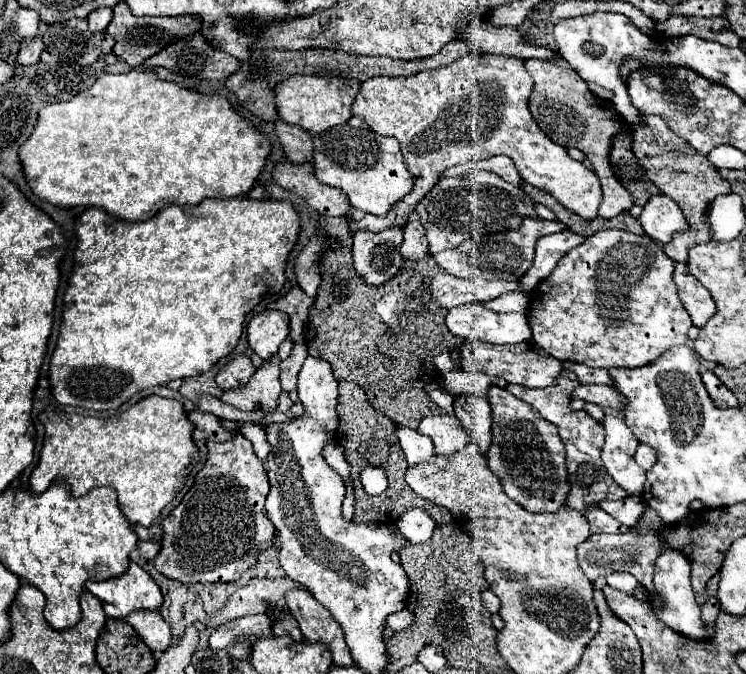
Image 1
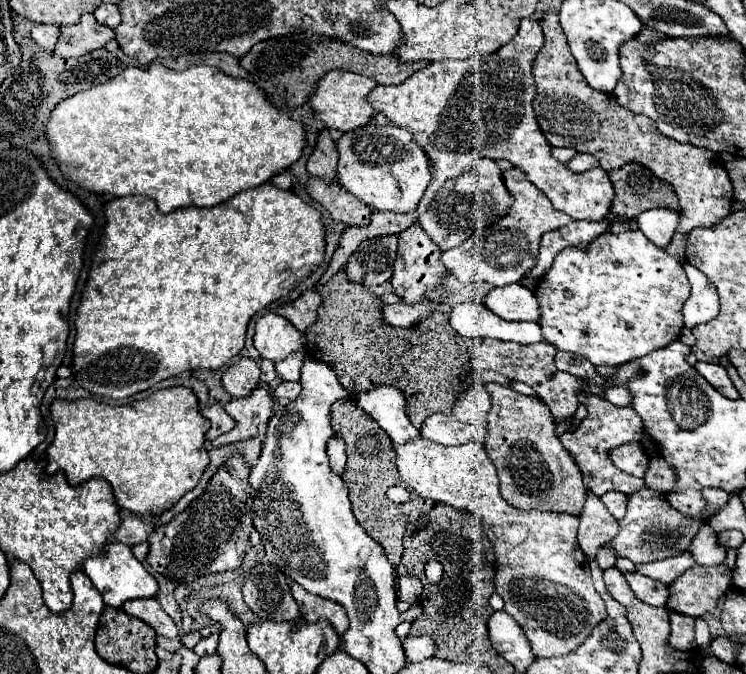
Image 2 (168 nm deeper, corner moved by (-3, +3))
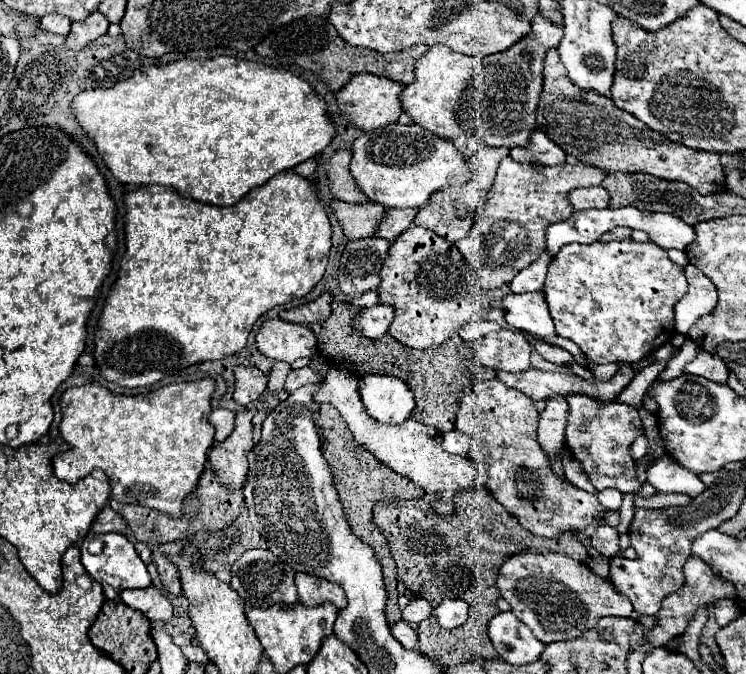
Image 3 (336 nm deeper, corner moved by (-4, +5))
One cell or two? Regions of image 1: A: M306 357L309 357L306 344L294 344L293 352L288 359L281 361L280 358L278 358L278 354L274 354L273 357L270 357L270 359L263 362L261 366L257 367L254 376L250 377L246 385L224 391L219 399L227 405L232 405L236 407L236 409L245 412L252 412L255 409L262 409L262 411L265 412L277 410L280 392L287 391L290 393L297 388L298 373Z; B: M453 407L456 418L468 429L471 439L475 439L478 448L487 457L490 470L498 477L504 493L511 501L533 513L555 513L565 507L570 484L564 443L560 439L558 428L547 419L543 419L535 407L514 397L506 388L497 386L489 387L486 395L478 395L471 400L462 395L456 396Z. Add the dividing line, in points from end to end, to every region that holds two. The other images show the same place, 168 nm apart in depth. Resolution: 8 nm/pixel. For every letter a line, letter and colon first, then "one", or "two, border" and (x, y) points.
A: two, border (281, 361), (278, 365), (278, 377), (283, 390)
B: two, border (486, 395), (491, 413), (491, 427), (489, 447), (484, 453)

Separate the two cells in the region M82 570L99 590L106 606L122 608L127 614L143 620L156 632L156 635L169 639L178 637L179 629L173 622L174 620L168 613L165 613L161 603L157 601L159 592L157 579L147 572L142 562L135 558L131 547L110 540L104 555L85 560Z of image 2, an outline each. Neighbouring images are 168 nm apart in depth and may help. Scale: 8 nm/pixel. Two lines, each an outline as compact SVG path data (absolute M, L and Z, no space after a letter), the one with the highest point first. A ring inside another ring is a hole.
M110 540L106 552L101 557L85 560L82 570L99 590L106 606L122 608L127 600L149 599L157 597L159 592L157 579L147 572L142 562L135 558L131 547L117 541Z
M157 597L127 600L127 602L123 603L122 609L134 618L143 620L156 632L156 635L169 639L178 637L179 629L173 622L172 617L165 613L161 603L157 601Z

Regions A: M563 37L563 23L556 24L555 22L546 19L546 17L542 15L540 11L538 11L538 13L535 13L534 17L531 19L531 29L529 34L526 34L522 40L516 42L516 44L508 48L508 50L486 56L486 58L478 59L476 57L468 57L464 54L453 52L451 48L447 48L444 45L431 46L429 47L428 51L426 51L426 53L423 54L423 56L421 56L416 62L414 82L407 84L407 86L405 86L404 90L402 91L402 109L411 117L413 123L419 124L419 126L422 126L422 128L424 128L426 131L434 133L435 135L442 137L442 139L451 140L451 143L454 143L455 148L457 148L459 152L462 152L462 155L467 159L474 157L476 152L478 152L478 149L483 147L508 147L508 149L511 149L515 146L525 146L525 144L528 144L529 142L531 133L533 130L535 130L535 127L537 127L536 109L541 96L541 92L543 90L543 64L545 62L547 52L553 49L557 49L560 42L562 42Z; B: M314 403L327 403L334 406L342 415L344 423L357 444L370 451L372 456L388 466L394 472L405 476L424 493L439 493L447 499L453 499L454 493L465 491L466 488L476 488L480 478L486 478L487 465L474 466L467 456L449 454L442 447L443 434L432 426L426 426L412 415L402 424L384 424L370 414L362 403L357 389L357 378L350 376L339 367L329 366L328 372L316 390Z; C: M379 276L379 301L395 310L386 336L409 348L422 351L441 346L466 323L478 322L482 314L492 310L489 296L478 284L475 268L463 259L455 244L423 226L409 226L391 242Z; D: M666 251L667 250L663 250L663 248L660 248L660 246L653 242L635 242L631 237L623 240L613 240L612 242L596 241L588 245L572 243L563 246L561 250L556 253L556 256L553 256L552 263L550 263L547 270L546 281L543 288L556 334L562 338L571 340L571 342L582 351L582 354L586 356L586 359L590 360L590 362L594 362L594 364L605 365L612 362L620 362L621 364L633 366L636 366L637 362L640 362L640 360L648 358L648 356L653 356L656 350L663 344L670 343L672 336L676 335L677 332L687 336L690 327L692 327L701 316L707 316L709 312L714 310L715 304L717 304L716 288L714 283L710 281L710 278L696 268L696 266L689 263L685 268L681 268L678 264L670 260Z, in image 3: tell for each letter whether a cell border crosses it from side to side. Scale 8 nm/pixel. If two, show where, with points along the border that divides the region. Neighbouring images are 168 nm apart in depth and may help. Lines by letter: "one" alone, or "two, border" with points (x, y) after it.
A: one
B: one
C: one
D: two, border (683, 268), (687, 288), (673, 306), (673, 320), (676, 333)

